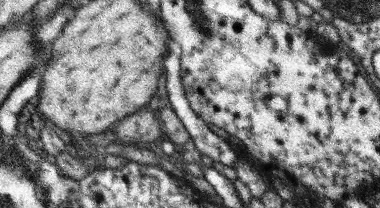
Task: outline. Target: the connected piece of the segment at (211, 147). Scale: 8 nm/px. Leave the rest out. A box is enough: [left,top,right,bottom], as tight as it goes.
[162,41,239,167]

